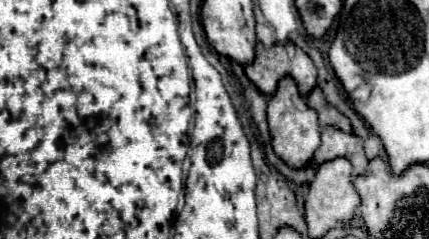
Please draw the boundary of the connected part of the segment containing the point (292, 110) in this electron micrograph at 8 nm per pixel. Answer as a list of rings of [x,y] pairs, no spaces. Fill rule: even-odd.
[[[287,75],[279,81],[275,95],[267,103],[267,121],[269,121],[273,151],[293,169],[305,167],[305,163],[313,159],[313,153],[319,147],[321,127],[319,127],[319,121],[317,121],[317,113],[305,103],[301,93],[297,91],[297,85],[295,85],[293,77]],[[275,143],[277,143],[277,149],[275,149]]]

